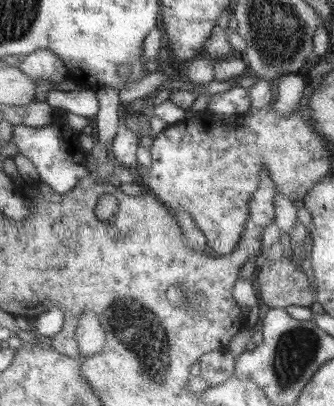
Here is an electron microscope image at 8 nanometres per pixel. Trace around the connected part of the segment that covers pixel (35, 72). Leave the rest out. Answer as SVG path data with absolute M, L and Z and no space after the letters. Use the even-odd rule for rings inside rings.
M39 50L27 55L27 58L20 62L18 70L33 81L55 81L60 84L68 78L68 71L63 61L47 50Z

